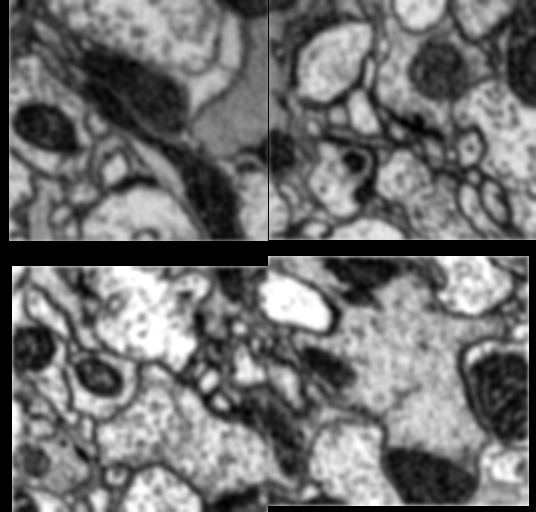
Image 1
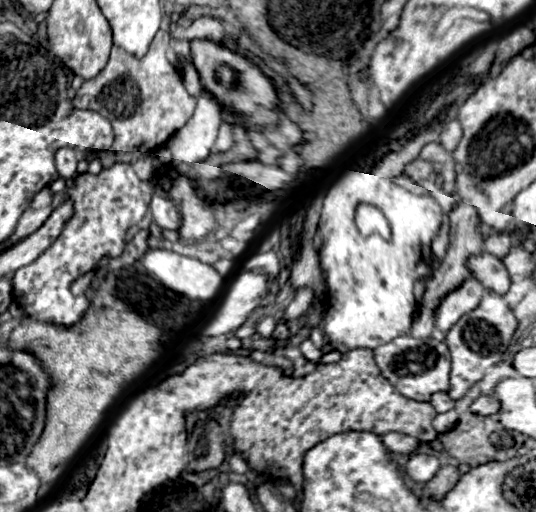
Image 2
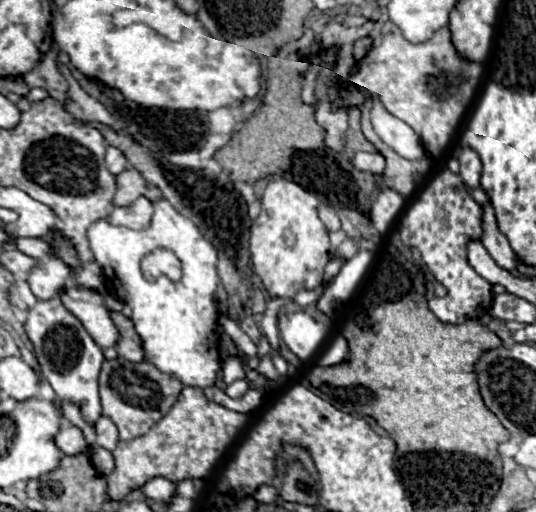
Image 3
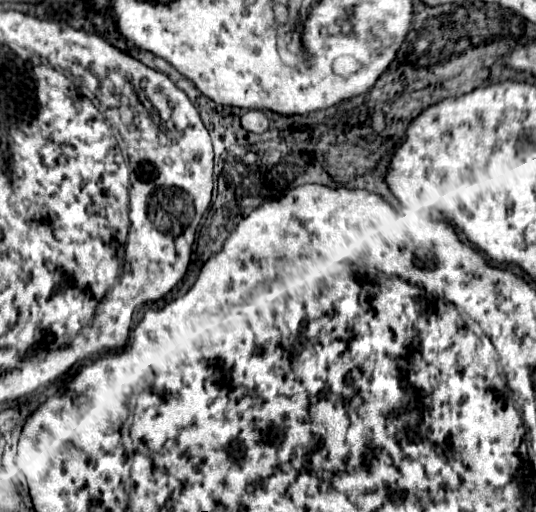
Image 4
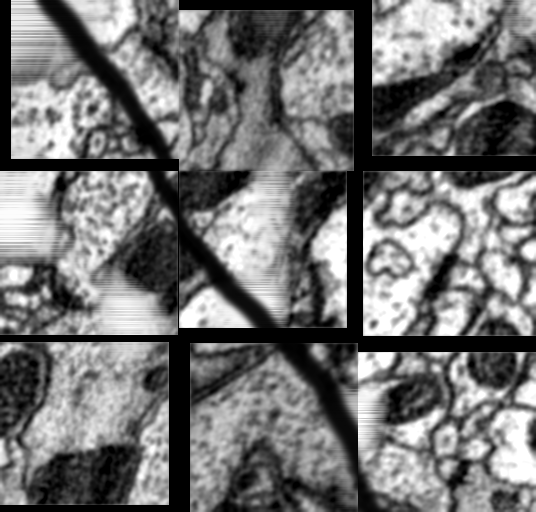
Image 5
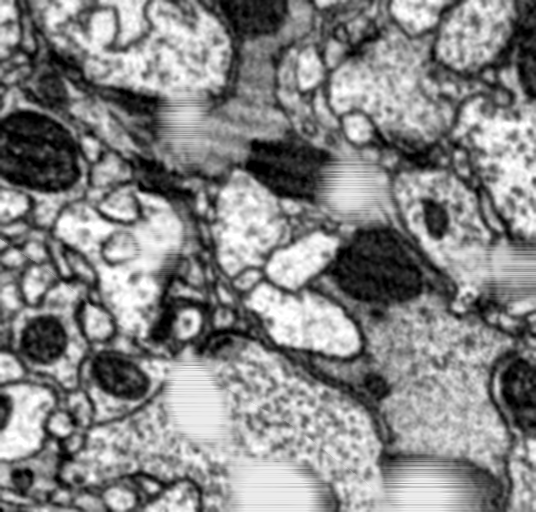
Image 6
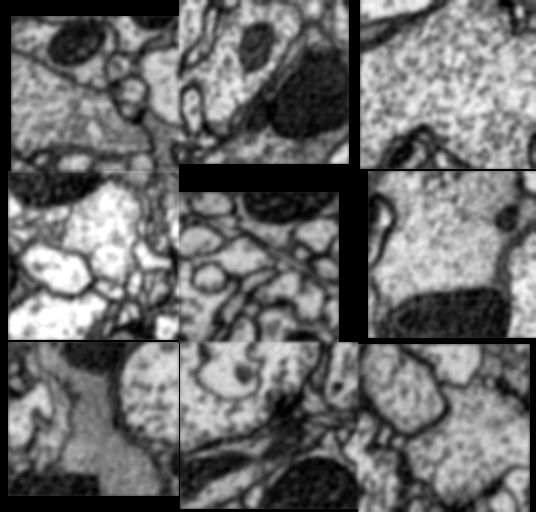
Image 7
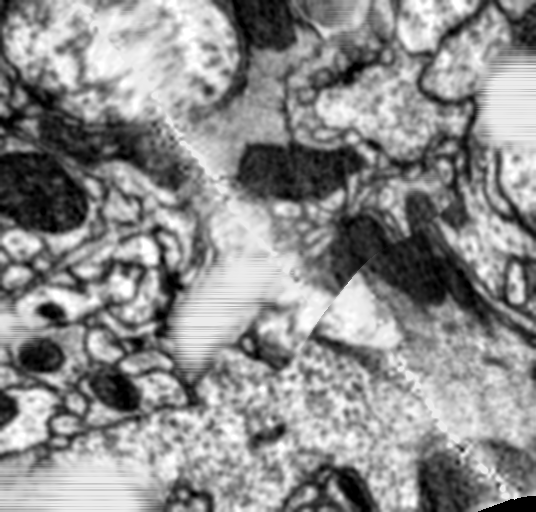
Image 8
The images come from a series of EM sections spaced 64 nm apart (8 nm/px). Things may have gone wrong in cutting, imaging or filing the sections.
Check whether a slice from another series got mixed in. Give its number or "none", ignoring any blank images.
4

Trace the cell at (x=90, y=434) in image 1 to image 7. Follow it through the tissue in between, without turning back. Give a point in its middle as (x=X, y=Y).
(x=120, y=66)

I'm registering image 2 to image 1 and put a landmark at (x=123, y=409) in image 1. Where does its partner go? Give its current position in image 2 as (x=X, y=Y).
(x=397, y=385)

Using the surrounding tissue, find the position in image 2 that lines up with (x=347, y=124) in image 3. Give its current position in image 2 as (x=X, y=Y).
(x=248, y=135)

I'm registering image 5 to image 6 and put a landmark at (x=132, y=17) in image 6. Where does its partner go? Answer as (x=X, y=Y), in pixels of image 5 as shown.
(x=393, y=12)

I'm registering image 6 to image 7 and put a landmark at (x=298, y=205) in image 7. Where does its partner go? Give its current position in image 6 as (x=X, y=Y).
(x=29, y=177)

